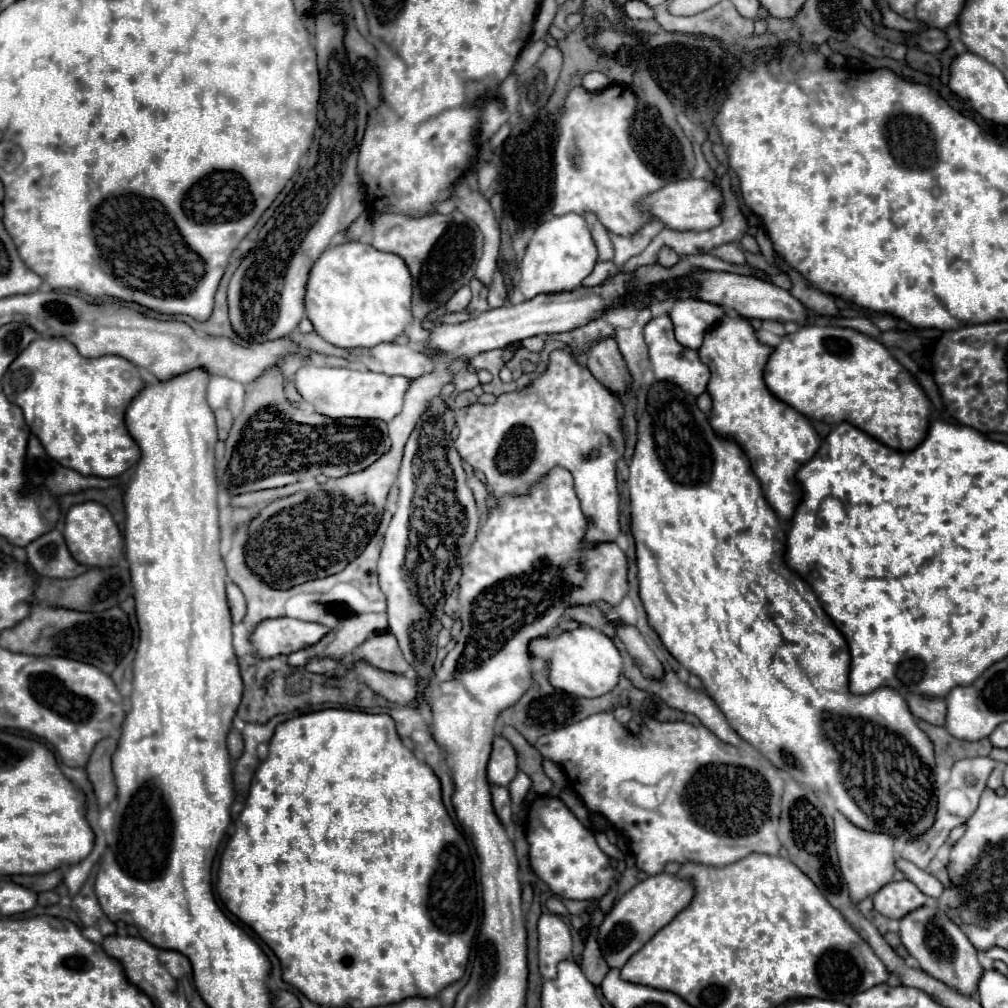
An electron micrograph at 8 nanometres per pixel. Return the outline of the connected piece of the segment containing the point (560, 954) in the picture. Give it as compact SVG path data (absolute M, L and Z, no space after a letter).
M557 914L539 918L539 972L545 980L557 976L557 964L567 960L573 950L571 930Z

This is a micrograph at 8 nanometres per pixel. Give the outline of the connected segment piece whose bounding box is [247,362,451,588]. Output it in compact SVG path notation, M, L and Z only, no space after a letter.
M439 362L431 374L411 382L403 410L389 422L391 448L373 466L367 466L357 474L347 474L345 478L329 478L311 490L279 498L257 514L249 524L247 542L247 564L253 572L263 576L273 588L291 588L307 580L341 572L365 550L381 524L389 490L399 474L405 442L409 440L417 418L421 418L421 414L425 414L425 406L439 396L441 386L451 380L447 364L449 362Z

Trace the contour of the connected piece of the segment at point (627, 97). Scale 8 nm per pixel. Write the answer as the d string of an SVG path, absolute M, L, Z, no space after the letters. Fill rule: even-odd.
M609 86L597 94L587 92L585 88L573 88L565 102L565 112L559 122L559 140L555 146L555 206L553 214L569 214L569 212L595 212L601 224L613 234L633 234L633 230L641 230L651 218L649 214L641 214L637 210L637 202L645 198L645 194L653 194L665 186L665 182L653 174L637 156L633 146L629 144L629 126L631 116L635 112L637 98L625 86Z

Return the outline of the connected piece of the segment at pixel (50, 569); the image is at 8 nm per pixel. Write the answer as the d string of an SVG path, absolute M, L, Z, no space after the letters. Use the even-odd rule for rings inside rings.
M51 530L27 546L27 558L31 568L45 578L77 578L87 568L77 564L59 530Z

